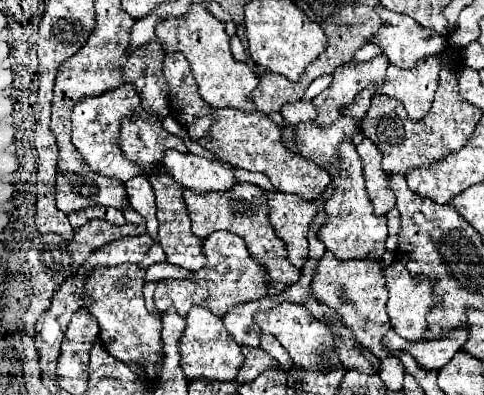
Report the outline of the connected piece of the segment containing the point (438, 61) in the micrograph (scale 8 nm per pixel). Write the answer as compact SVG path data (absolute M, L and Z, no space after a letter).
M440 52L418 60L418 66L414 70L390 64L386 84L382 86L382 94L398 98L406 106L406 112L412 120L422 120L430 110L438 86L438 74L442 66L450 62L454 62L452 54Z

